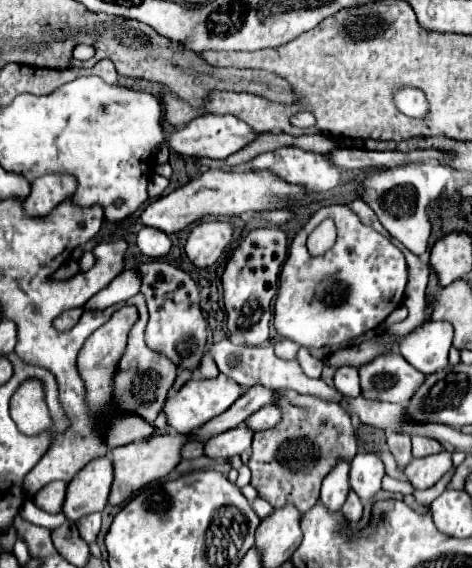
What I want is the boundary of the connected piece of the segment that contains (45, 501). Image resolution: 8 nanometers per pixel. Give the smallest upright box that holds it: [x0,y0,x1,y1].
[33,482,67,514]

